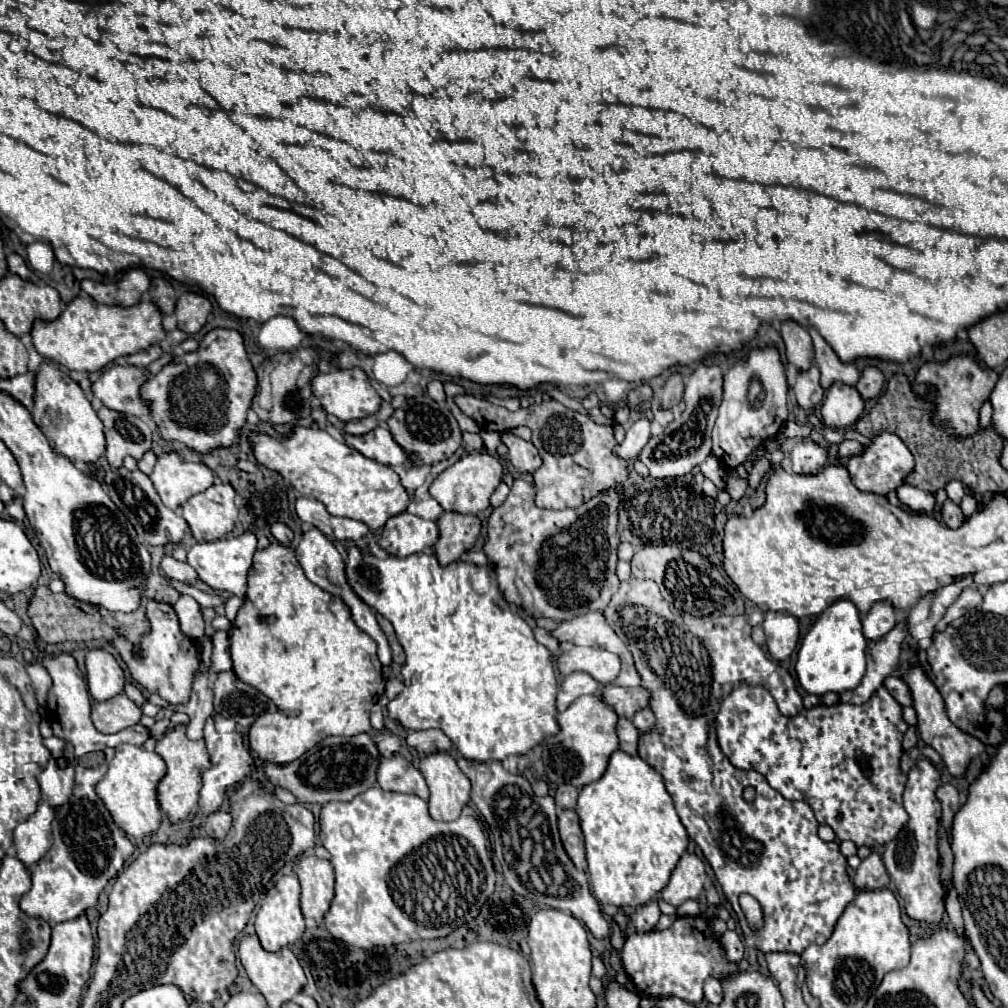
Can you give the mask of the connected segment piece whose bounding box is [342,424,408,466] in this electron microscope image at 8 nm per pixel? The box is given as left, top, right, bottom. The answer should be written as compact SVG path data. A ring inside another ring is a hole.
M384 424L374 428L370 434L362 434L362 436L352 436L342 432L342 438L350 448L358 450L366 458L376 460L380 464L402 466L408 462L408 454L394 442L390 430Z

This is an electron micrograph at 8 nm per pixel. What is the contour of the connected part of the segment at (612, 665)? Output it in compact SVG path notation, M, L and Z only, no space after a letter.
M576 646L558 658L558 670L564 676L568 676L570 672L586 672L602 686L608 686L616 680L620 672L620 662L618 656L612 652Z

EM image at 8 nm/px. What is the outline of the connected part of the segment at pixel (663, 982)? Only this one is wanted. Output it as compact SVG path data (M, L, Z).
M678 916L674 924L662 932L648 932L642 936L628 936L622 948L622 962L626 966L628 976L638 988L640 996L678 996L690 1004L700 1004L704 998L704 982L712 976L716 980L726 980L738 974L736 962L730 962L724 946L714 940L714 932L704 916Z

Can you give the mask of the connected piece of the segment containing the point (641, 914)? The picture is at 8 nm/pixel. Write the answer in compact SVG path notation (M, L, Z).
M650 900L648 904L640 906L628 920L628 934L634 934L638 930L646 932L646 930L652 930L654 924L658 922L658 918L662 916L660 908L658 908L658 902L656 900Z

